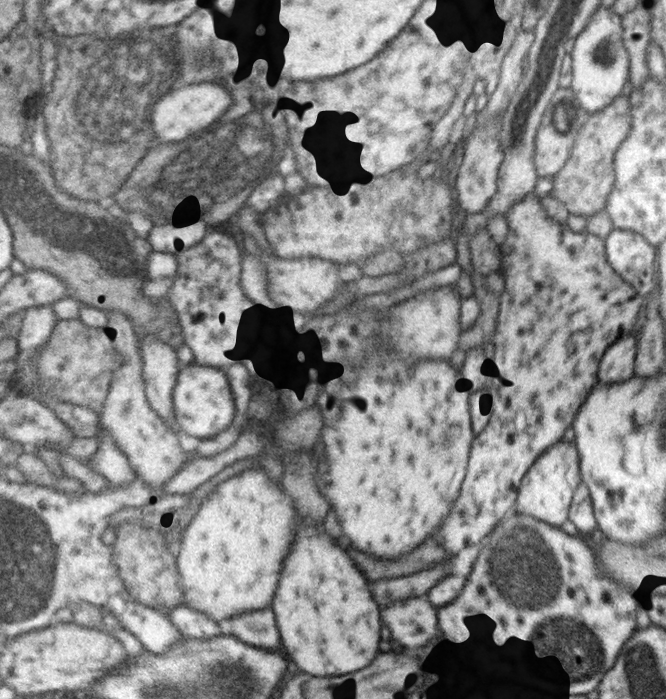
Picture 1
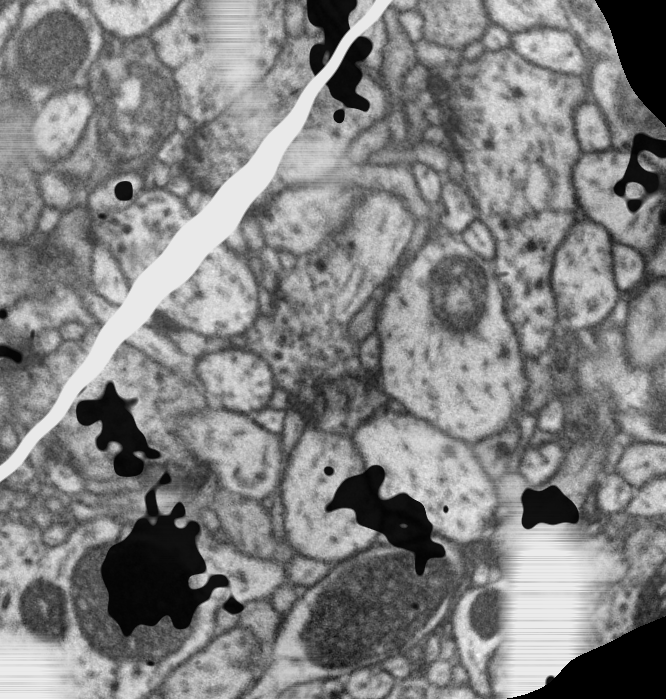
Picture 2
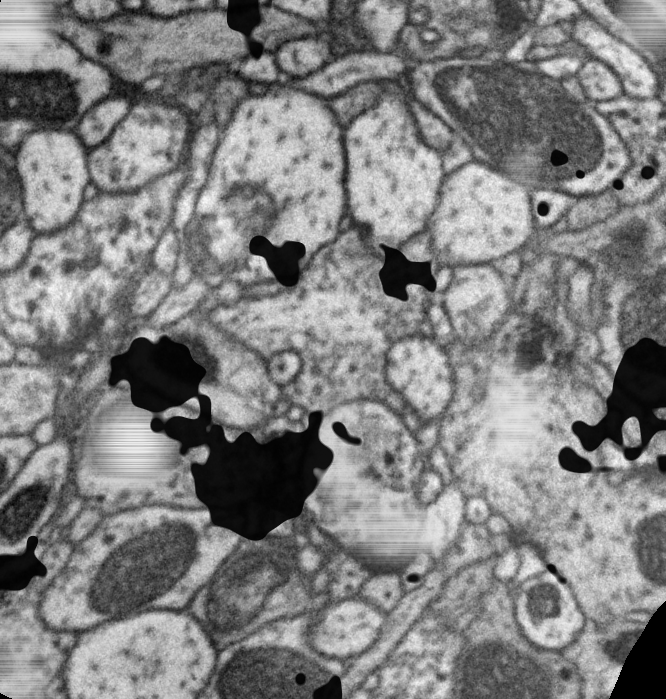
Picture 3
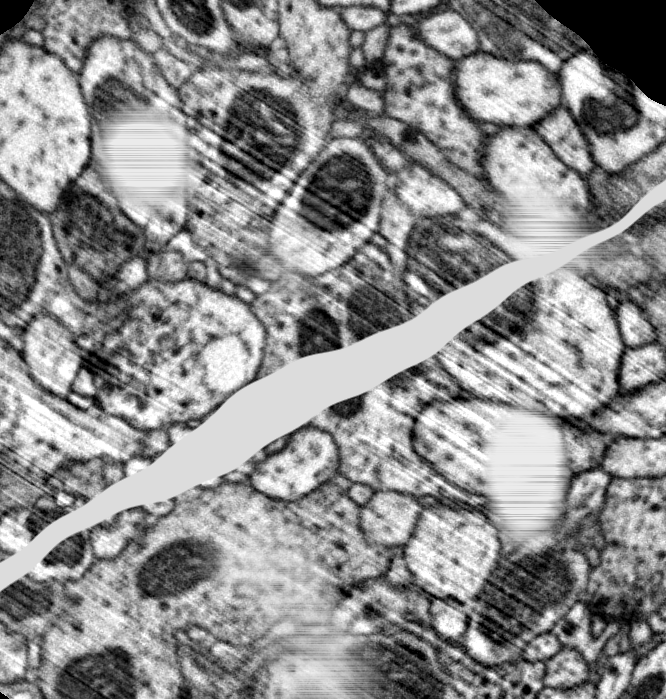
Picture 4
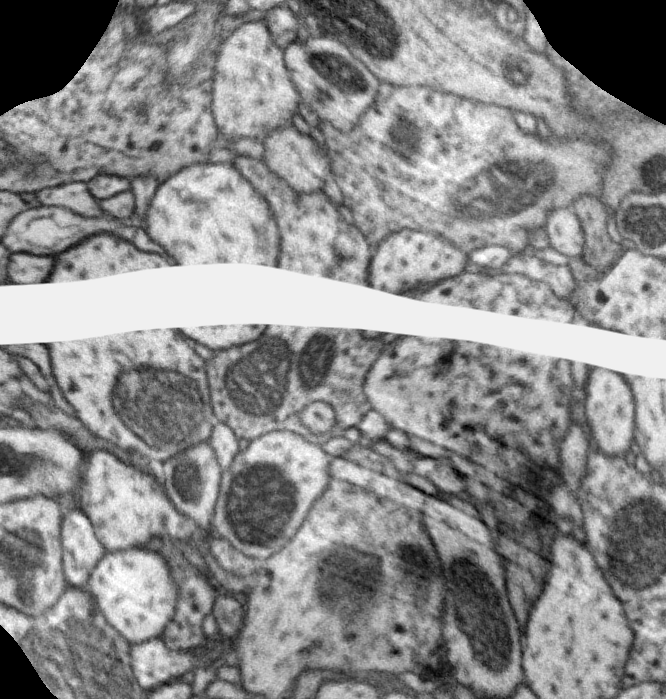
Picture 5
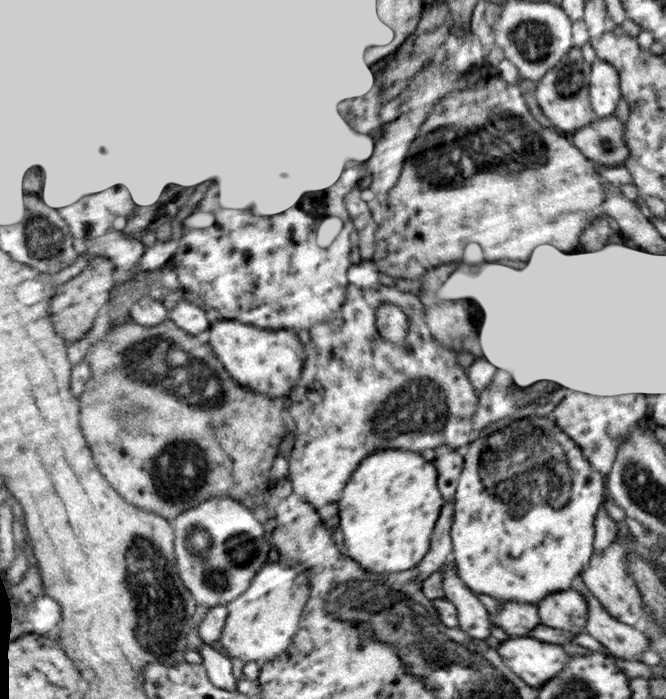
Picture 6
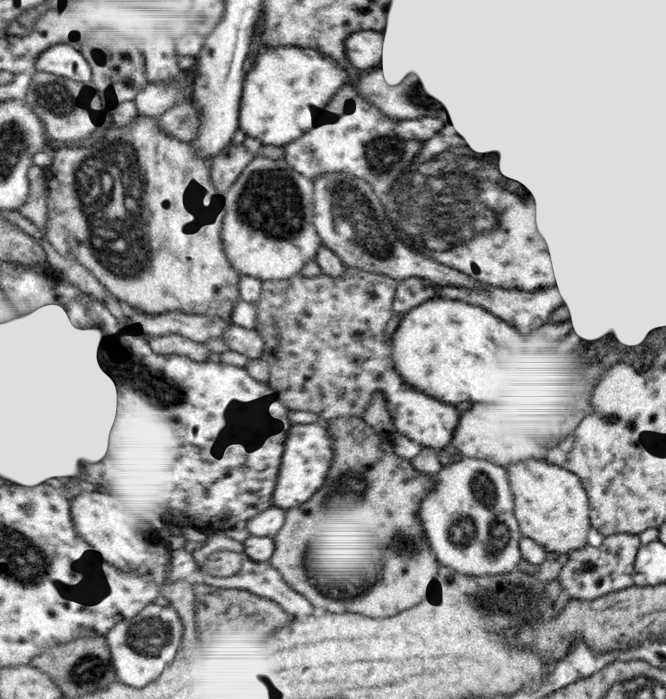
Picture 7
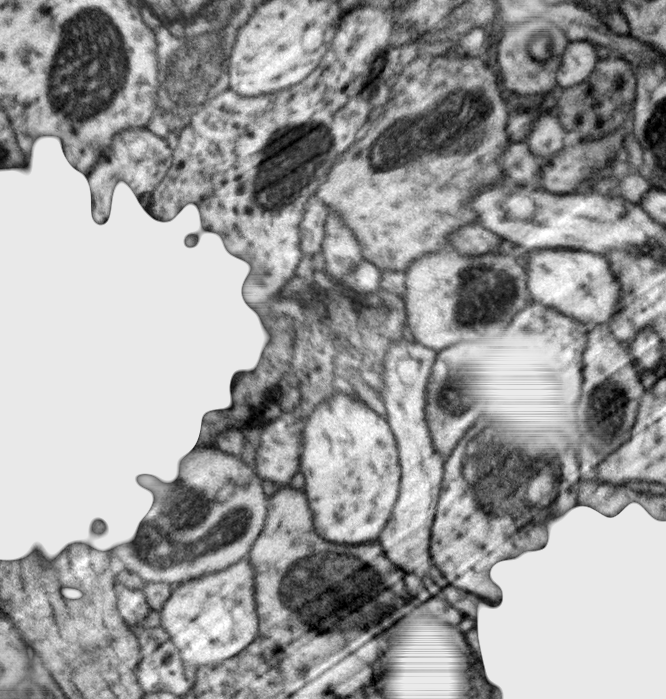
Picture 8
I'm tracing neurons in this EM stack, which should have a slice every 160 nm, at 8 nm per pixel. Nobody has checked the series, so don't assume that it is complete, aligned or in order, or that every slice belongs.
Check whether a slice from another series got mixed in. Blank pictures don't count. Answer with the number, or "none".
none

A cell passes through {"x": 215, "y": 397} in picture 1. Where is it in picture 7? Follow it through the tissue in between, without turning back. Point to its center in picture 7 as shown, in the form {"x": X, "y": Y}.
{"x": 304, "y": 469}

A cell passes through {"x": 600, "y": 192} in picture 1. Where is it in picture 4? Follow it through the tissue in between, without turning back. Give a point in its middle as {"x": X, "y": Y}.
{"x": 223, "y": 213}

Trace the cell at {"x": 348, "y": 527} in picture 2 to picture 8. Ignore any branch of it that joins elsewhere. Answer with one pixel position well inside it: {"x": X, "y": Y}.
{"x": 213, "y": 620}

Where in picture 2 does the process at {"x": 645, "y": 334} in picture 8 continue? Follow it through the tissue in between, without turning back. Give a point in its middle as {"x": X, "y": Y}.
{"x": 629, "y": 271}

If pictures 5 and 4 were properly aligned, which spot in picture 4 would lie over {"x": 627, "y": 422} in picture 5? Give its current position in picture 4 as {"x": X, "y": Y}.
{"x": 35, "y": 363}

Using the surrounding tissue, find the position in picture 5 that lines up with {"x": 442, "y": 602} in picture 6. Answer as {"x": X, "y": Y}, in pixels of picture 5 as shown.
{"x": 109, "y": 196}

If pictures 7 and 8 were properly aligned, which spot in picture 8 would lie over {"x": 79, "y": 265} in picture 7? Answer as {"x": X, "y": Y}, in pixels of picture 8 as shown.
{"x": 374, "y": 110}

